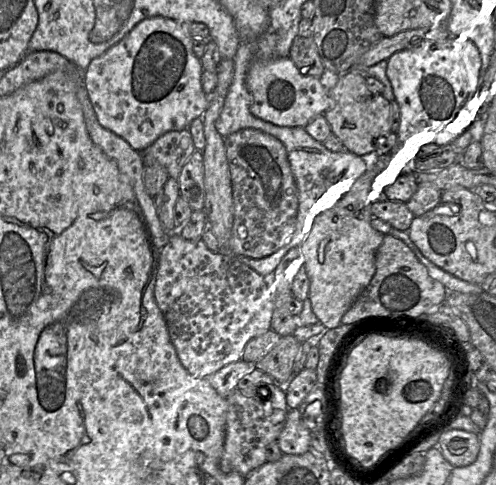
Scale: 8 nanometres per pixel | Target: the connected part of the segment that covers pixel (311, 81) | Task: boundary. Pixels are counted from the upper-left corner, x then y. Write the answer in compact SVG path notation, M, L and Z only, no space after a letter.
M290 57L264 60L255 58L246 76L246 86L252 96L251 113L281 127L305 127L331 107L328 89L320 79L304 76Z

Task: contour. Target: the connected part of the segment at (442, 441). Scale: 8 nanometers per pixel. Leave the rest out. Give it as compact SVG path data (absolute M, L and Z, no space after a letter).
M459 429L440 432L438 444L443 457L455 467L474 463L480 450L479 435Z

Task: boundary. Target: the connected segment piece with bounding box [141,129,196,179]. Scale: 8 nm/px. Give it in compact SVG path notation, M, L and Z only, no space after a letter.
M189 129L169 131L141 152L144 164L163 166L169 178L178 179L196 148Z

